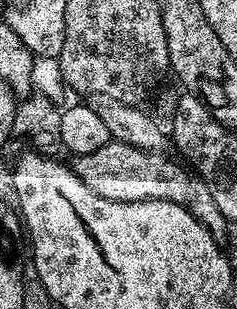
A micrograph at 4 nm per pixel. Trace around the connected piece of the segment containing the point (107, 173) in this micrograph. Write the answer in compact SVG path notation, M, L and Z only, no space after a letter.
M110 139L99 151L72 158L71 168L95 195L112 201L170 201L185 205L193 195L194 178L190 170L180 160L172 161L168 152L152 153L127 143Z

